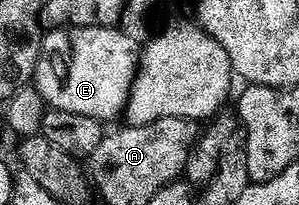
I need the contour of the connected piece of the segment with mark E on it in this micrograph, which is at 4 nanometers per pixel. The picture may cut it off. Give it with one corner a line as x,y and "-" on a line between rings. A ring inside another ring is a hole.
120,26
54,27
42,34
31,83
40,93
41,100
52,110
83,113
83,117
108,121
116,115
118,118
124,112
125,102
129,100
129,90
133,79
137,76
138,58
138,40
124,35

